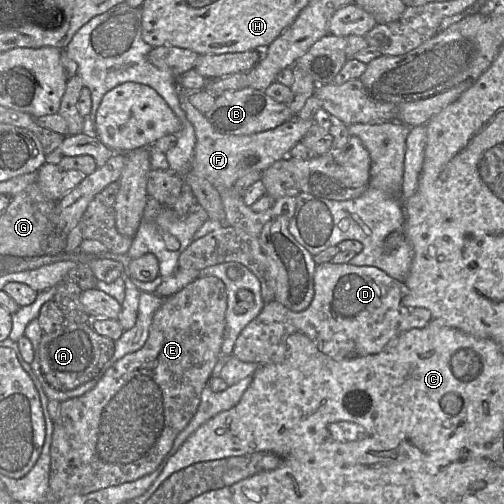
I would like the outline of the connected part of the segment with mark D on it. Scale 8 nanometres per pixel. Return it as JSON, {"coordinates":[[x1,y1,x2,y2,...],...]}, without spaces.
{"coordinates":[[332,262,317,265,314,273,314,297,310,306,304,311,294,312,276,300,266,303,258,316,237,337,233,355,243,362,255,363,258,366,283,362,287,357,287,339,293,333,306,335,320,352,334,360,378,354,400,334,423,328,432,321,432,314,428,309,405,305,403,299,406,295,408,288,404,282,392,278,377,267]]}

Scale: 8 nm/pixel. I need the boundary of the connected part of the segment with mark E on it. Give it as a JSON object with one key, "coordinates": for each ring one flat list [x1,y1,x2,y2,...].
{"coordinates":[[215,276,200,277,179,292,167,297,155,312,147,341,139,350,126,354,112,363,99,378,95,386,81,396,60,403,58,418,54,421,50,446,50,472,47,502,66,497,86,495,110,486,135,481,154,472,173,447,177,435,185,429,194,417,201,400,201,393,212,376,217,364,224,339,225,315,227,310,227,290,225,284]]}

